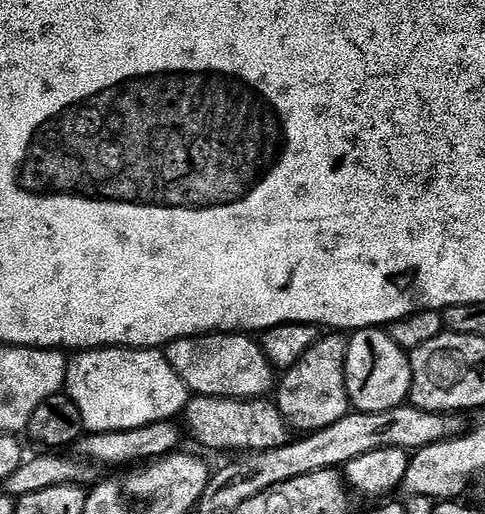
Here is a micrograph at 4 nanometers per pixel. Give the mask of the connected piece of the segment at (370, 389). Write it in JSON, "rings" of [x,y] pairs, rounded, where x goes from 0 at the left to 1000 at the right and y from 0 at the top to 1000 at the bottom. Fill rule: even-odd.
{"rings":[[[784,636],[736,640],[715,658],[715,665],[709,735],[724,794],[746,804],[769,804],[771,800],[804,800],[812,792],[835,786],[841,780],[841,761],[849,751],[849,714],[843,689],[825,679],[821,667],[812,667],[800,656],[798,646]]]}

